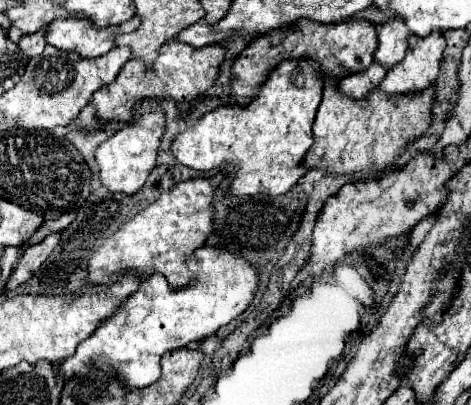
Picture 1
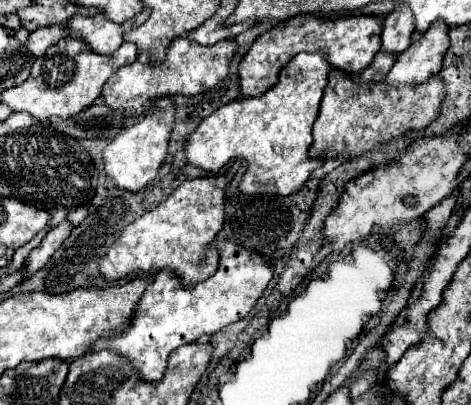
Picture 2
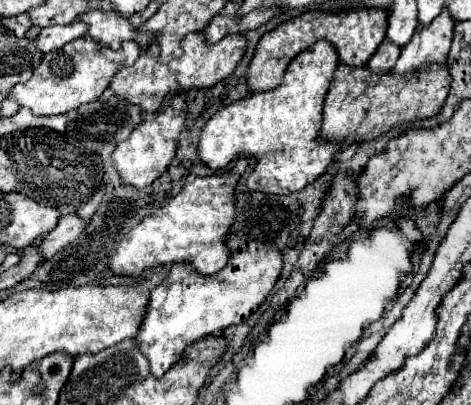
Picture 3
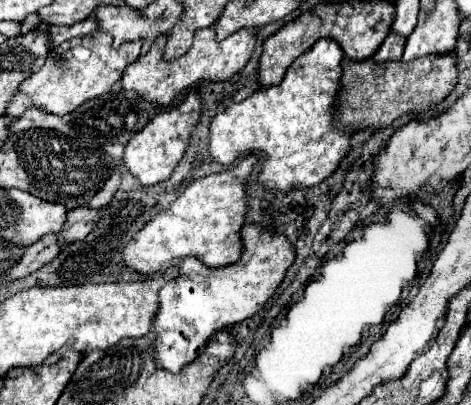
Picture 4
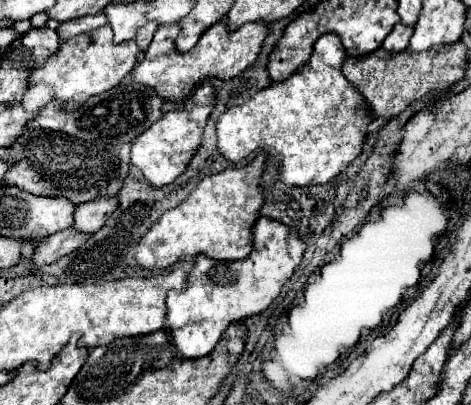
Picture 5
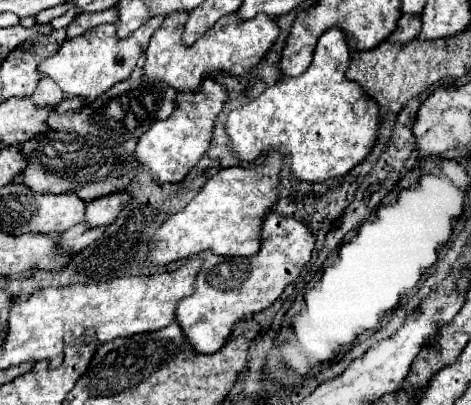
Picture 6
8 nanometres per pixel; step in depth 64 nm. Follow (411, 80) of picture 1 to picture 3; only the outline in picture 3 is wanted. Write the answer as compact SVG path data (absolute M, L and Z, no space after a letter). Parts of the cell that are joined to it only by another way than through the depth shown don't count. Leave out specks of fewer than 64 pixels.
M444 10L432 24L418 26L412 40L402 48L402 54L392 68L392 74L416 74L422 64L430 62L446 62L446 54L452 42L454 22L450 14Z

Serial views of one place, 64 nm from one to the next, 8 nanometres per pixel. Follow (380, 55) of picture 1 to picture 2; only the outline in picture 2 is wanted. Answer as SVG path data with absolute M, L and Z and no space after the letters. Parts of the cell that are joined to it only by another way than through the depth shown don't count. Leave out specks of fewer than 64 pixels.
M396 4L394 12L384 18L382 50L390 52L394 56L400 56L410 46L412 32L414 32L412 12L408 8L404 8L402 4Z

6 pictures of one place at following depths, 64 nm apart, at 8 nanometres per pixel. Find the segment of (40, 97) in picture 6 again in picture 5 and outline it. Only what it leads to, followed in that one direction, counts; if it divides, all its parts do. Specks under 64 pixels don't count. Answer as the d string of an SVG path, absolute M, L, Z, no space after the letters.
M30 86L20 100L20 106L28 112L36 112L36 108L46 106L48 102L50 102L50 90L46 86Z

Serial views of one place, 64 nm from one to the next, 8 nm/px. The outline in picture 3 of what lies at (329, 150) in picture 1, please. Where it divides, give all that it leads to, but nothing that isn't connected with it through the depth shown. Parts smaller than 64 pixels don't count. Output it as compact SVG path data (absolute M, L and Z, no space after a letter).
M338 64L326 94L318 142L336 142L340 146L372 142L386 136L392 128L402 128L404 124L436 116L448 96L448 90L450 74L446 64L428 64L416 76L392 76L392 72L372 74L366 66L348 68Z

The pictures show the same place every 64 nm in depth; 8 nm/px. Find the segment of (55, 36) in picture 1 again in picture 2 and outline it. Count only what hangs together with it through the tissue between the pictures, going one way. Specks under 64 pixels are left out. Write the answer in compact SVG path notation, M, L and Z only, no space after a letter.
M102 14L96 16L72 16L66 24L62 24L66 30L66 38L84 40L88 48L96 54L112 54L122 44L122 34L126 32L124 24L114 24L106 20Z

